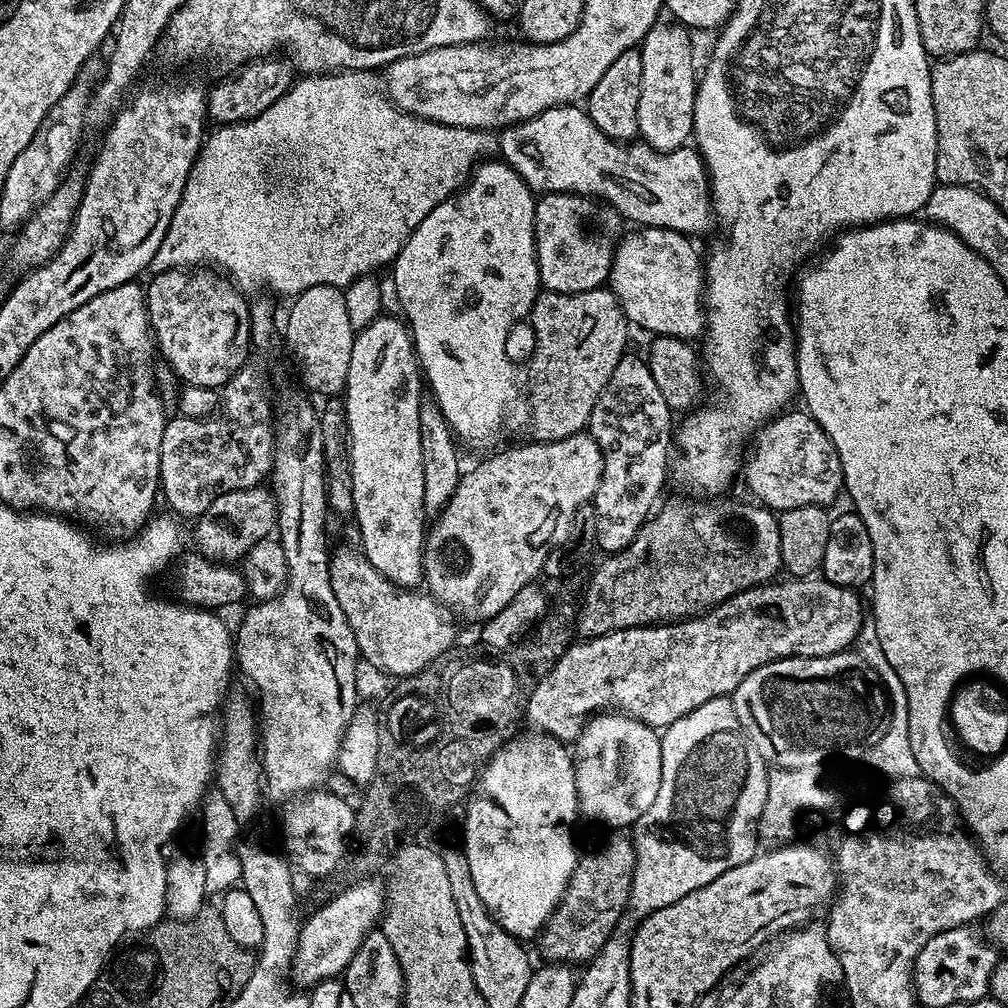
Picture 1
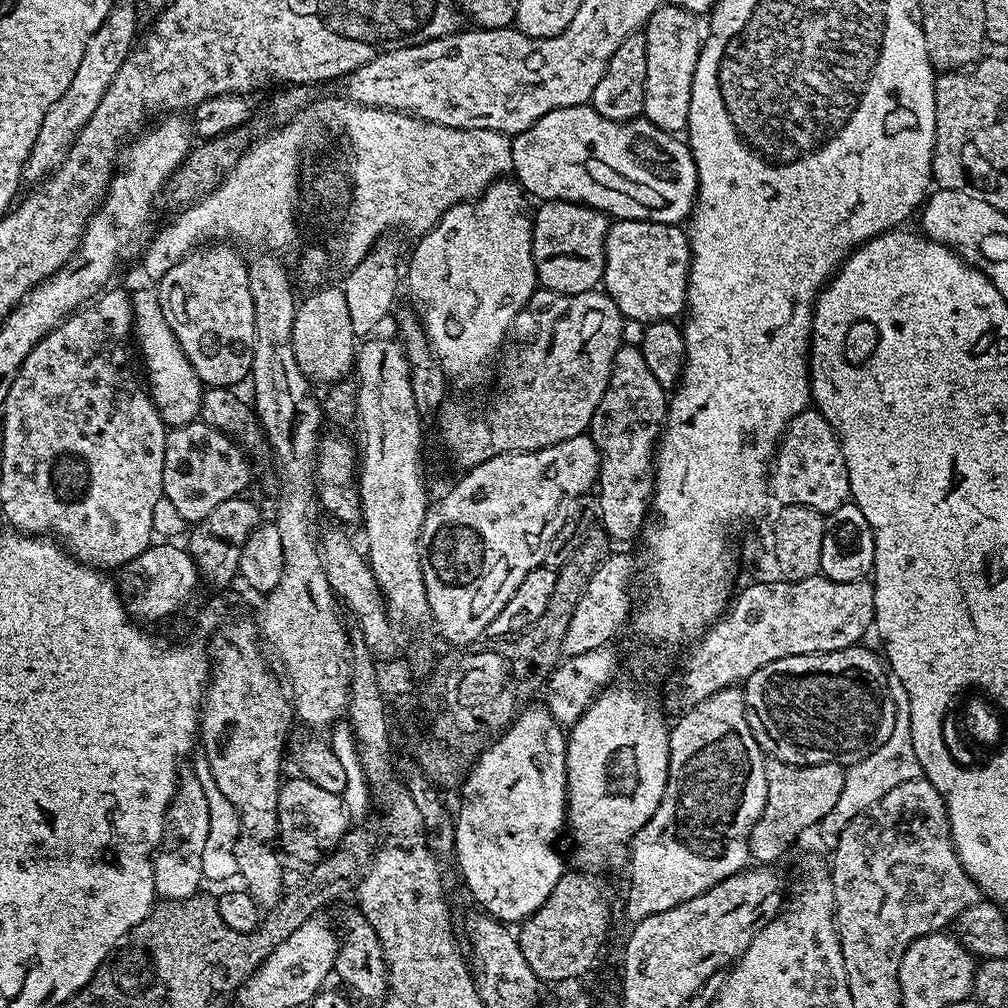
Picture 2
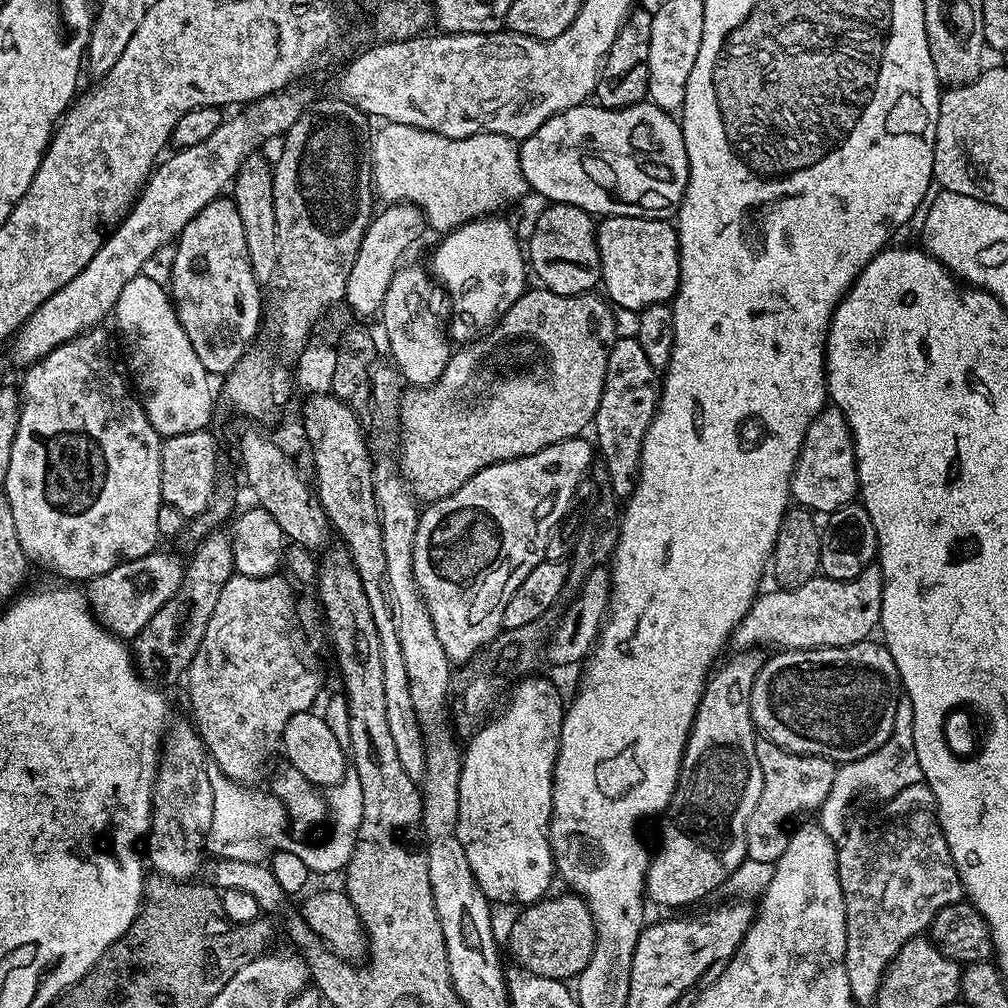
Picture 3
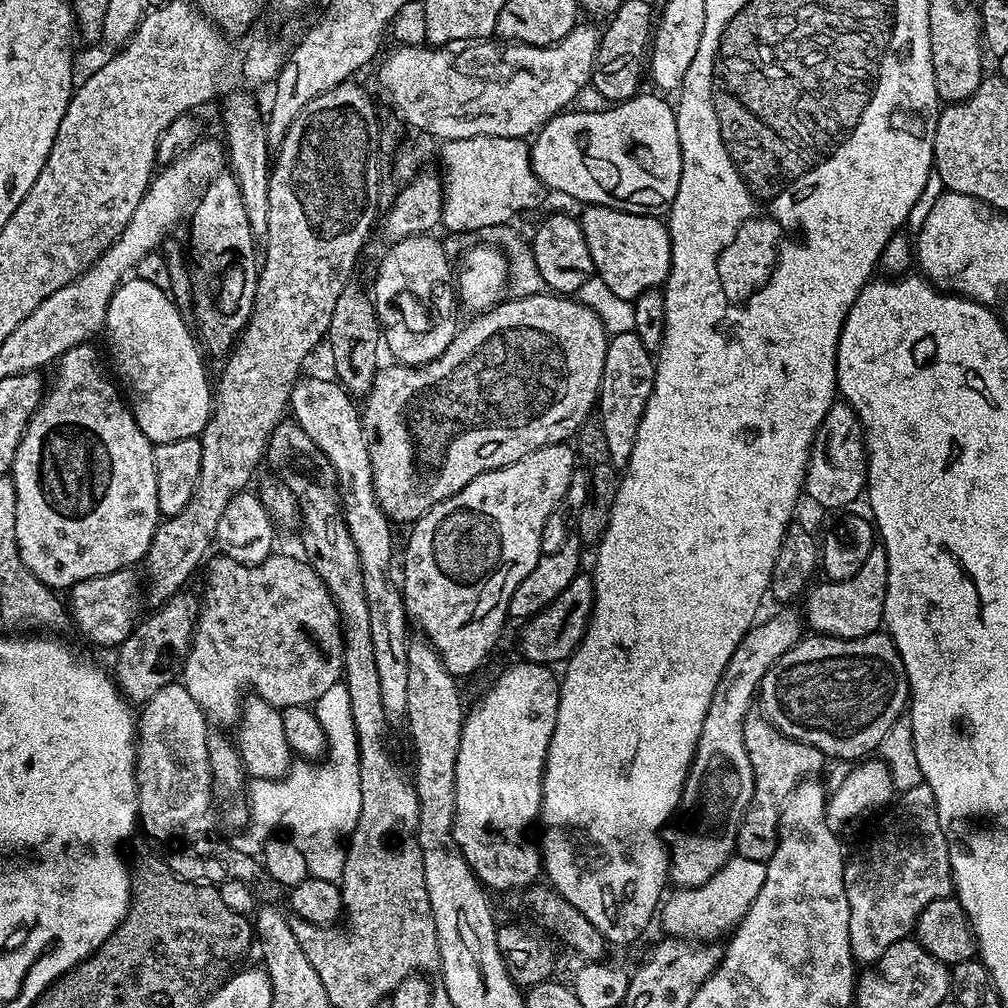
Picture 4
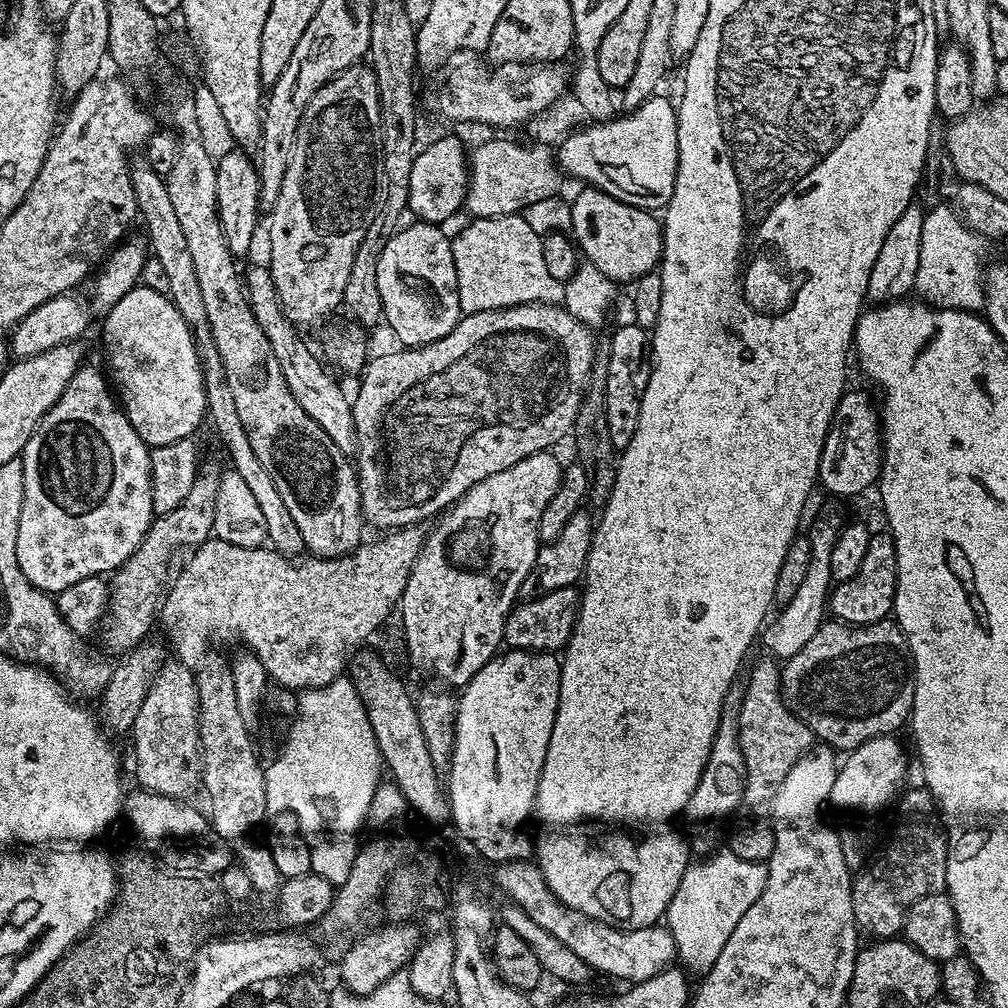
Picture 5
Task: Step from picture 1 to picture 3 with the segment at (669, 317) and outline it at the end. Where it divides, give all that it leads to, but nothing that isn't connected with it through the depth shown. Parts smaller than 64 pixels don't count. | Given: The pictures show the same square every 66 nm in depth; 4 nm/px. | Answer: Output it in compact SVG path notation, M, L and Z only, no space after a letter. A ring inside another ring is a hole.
M605 216L597 223L596 241L598 242L598 250L600 251L600 278L602 288L608 291L608 293L606 293L607 299L611 301L617 309L639 312L640 309L646 306L669 303L672 297L676 295L676 288L680 284L680 243L676 237L675 223L666 220L655 220L654 218L638 218L637 216Z

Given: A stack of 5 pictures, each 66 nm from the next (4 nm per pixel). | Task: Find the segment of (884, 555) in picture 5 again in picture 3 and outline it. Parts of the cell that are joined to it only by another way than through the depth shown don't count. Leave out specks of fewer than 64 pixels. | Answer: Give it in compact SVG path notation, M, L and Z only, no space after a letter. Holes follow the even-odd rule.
M873 562L869 568L862 570L862 574L858 574L858 578L853 580L832 580L829 576L818 574L813 580L807 580L802 582L802 586L797 588L780 588L775 590L776 592L768 592L765 594L757 595L753 600L750 610L747 614L740 619L740 625L732 631L730 637L731 643L740 650L752 650L757 646L764 646L760 644L777 644L775 647L780 650L791 650L793 648L837 648L838 646L850 646L851 644L857 644L863 640L869 639L877 631L880 622L880 611L882 610L882 590L884 589L884 573L881 572L879 563Z

